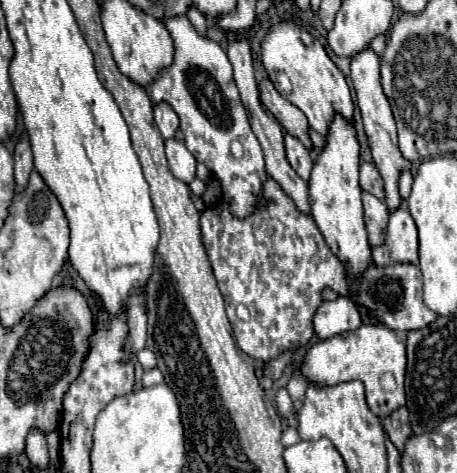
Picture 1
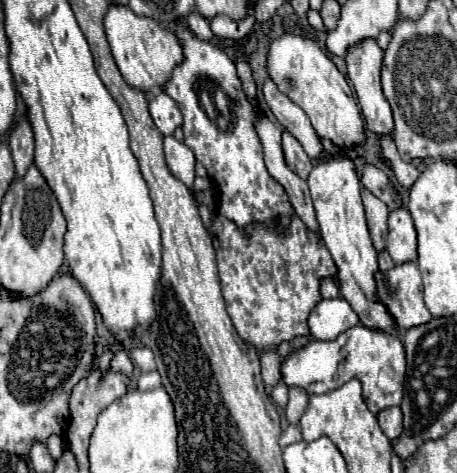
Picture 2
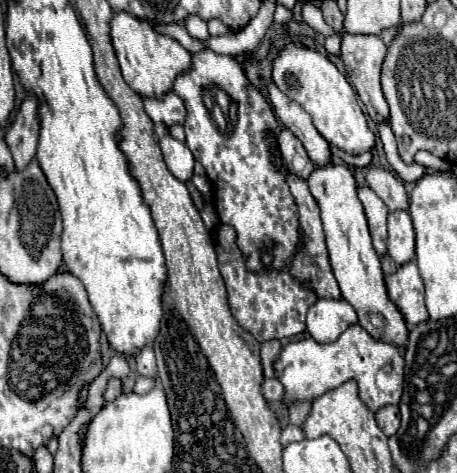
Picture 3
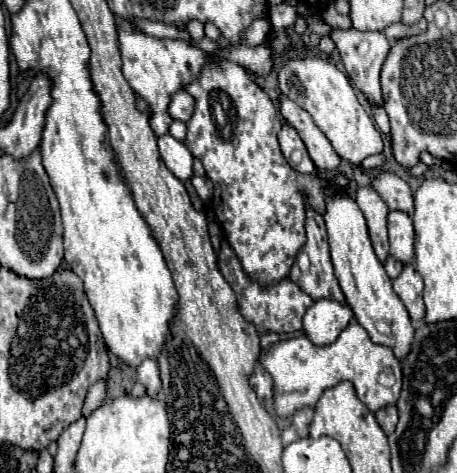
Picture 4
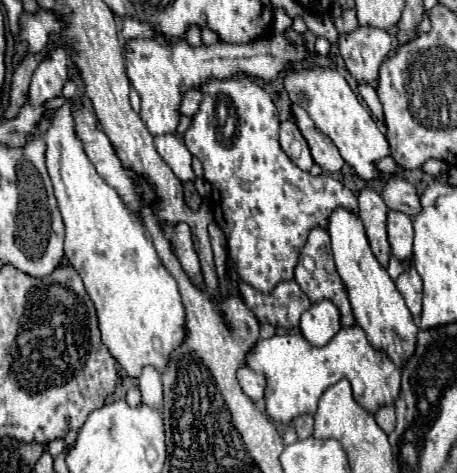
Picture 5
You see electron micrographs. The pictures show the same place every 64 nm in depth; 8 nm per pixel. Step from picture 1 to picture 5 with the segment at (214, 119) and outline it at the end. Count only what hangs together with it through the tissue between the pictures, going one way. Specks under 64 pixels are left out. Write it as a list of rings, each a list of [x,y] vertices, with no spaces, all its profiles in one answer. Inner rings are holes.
[[[238,74],[222,80],[210,78],[200,84],[200,92],[202,102],[192,118],[192,126],[184,134],[184,144],[202,162],[204,178],[214,188],[210,196],[214,220],[226,234],[228,254],[234,260],[238,274],[256,290],[270,292],[278,282],[292,280],[300,248],[306,244],[310,228],[326,226],[330,212],[338,206],[358,212],[356,196],[338,180],[324,174],[312,176],[290,162],[278,144],[278,110],[272,98],[248,76]]]

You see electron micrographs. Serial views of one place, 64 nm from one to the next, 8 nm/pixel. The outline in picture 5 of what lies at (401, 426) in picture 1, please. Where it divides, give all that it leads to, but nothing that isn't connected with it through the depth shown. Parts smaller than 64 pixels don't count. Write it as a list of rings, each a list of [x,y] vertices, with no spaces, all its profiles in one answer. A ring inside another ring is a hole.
[[[392,404],[380,408],[380,410],[374,414],[374,418],[376,418],[378,426],[380,426],[386,434],[390,434],[390,432],[394,430],[394,424],[396,424],[396,412],[394,412],[394,406],[392,406]]]

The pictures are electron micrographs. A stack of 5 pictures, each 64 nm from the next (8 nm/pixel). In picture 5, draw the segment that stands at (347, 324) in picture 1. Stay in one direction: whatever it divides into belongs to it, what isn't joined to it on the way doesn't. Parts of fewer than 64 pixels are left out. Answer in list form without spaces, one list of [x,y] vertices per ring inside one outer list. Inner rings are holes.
[[[322,300],[312,304],[300,318],[300,334],[312,346],[328,344],[342,328],[342,316],[334,302]]]

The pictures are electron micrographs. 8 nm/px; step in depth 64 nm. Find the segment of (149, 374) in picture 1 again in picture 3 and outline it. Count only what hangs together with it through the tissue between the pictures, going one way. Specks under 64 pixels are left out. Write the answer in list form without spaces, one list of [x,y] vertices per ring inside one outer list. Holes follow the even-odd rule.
[[[138,376],[136,378],[136,386],[134,386],[134,392],[136,394],[144,394],[144,392],[150,392],[154,386],[158,384],[158,378],[148,378],[148,376]]]

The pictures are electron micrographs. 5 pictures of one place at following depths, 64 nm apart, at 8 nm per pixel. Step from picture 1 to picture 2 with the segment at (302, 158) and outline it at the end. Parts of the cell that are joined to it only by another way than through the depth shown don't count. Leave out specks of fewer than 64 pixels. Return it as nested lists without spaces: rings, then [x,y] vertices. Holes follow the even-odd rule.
[[[284,132],[282,134],[282,148],[284,148],[284,158],[286,158],[286,164],[300,176],[300,178],[308,178],[310,170],[312,170],[312,160],[308,158],[308,154],[304,152],[304,148],[300,146],[300,142],[290,134],[290,132]],[[298,162],[304,164],[302,170],[298,170]]]

